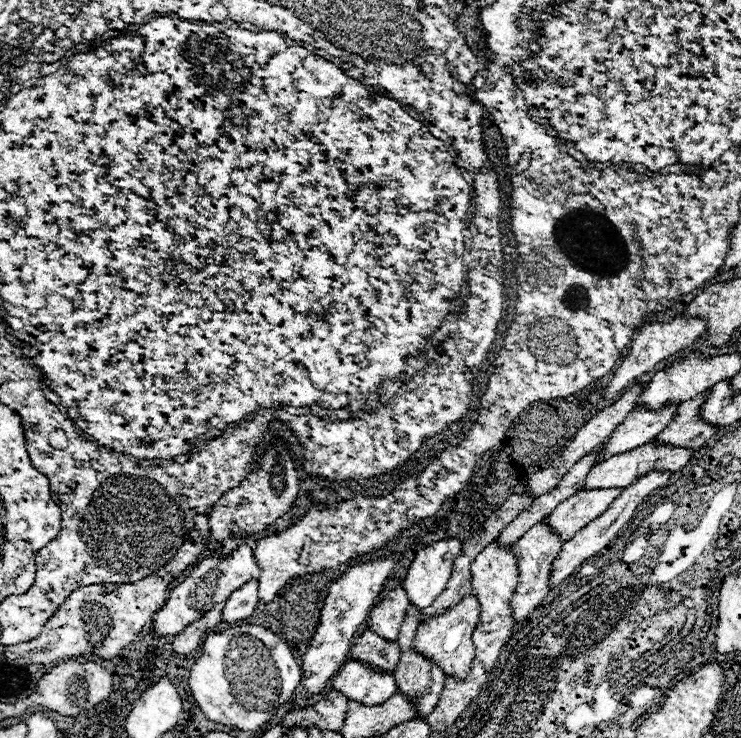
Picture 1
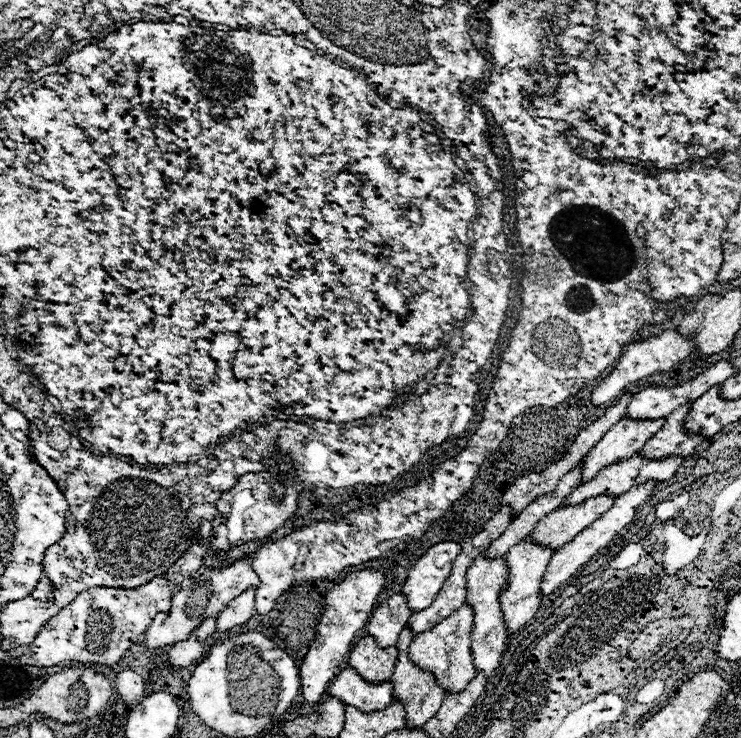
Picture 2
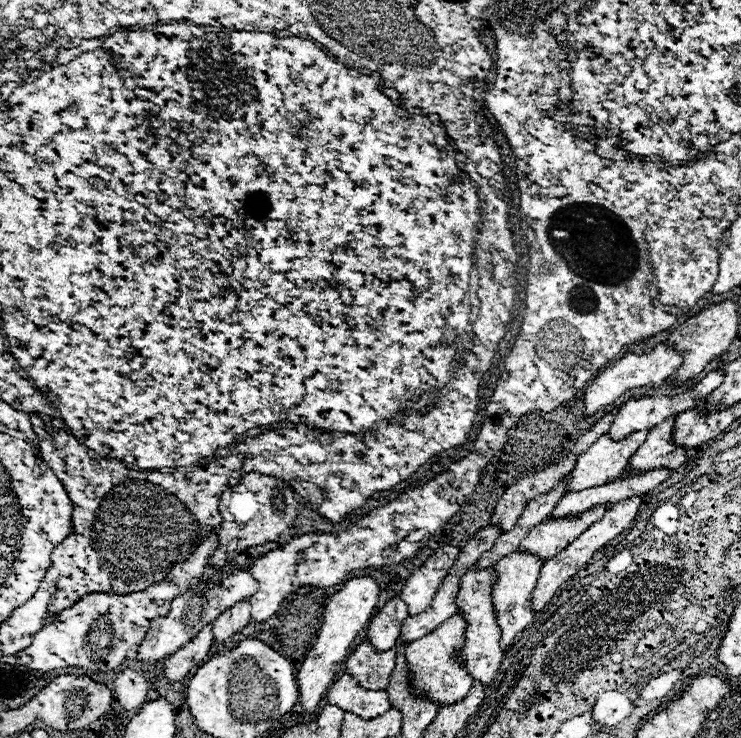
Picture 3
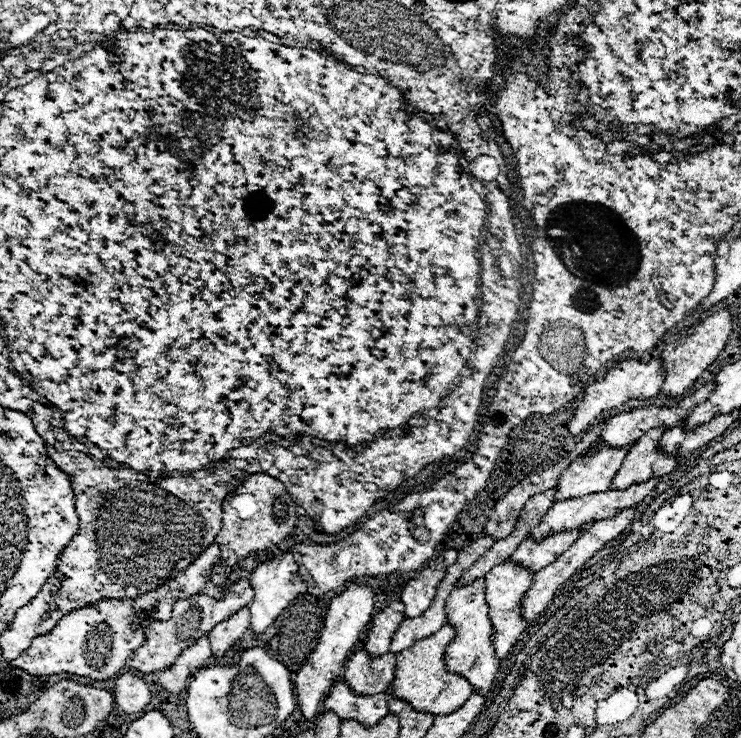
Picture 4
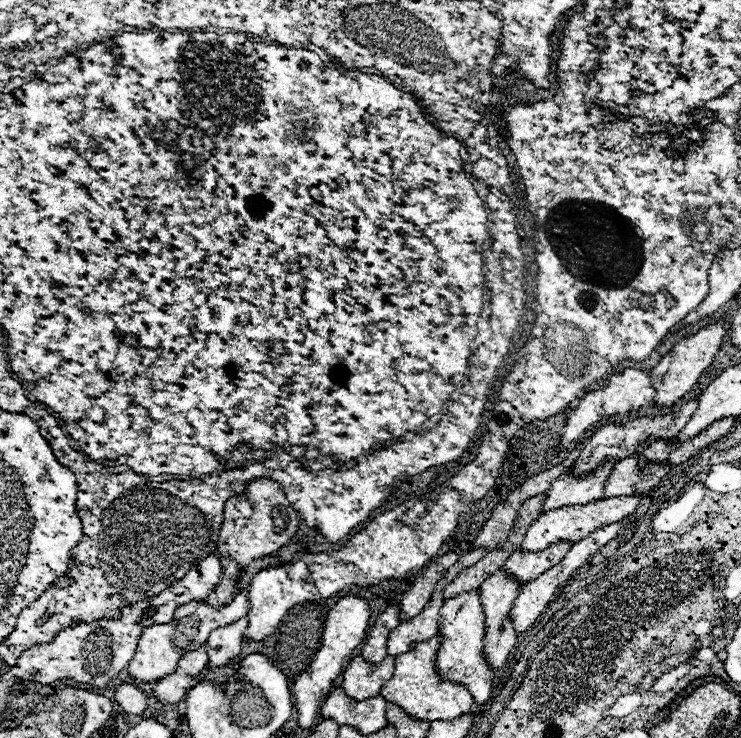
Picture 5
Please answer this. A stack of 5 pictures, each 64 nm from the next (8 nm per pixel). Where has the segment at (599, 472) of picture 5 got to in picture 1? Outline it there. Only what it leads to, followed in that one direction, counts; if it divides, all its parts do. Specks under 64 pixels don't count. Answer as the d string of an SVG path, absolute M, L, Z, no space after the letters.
M670 404L660 410L634 408L634 412L630 412L630 416L622 424L618 424L618 428L612 432L612 436L602 444L606 450L602 460L610 458L614 454L634 450L634 448L646 444L648 440L656 438L658 432L662 432L666 428L666 424L672 420L676 410L678 410L678 404Z

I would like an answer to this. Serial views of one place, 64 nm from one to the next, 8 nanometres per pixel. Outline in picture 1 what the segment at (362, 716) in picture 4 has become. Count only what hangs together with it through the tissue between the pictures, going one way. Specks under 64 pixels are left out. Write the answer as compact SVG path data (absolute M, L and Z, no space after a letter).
M360 660L342 664L340 672L332 678L332 688L344 692L350 700L360 700L368 706L382 704L398 690L392 672L372 670Z

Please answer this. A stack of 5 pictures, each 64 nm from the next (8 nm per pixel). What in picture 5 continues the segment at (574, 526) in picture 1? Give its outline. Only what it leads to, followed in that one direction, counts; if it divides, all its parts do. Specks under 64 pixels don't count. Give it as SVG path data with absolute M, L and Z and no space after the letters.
M570 542L550 544L550 548L544 548L542 552L522 552L522 548L518 548L518 552L514 552L514 556L510 556L510 560L506 560L502 568L518 576L522 582L530 582L544 570L558 564L566 556L570 546Z

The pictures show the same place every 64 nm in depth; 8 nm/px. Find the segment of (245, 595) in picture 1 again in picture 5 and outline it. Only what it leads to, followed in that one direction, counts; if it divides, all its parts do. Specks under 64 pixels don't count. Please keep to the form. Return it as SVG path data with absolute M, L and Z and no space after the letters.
M242 616L242 620L236 620L226 628L216 628L214 632L210 632L210 638L206 642L210 668L230 664L240 654L246 628L248 628L248 616Z

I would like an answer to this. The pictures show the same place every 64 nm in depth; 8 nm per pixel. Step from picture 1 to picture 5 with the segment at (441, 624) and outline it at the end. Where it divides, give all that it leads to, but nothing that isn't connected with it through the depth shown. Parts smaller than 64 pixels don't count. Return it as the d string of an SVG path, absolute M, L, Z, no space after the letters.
M432 636L428 642L416 644L410 652L396 658L396 670L394 676L382 686L380 696L388 702L394 702L402 706L410 716L418 720L454 720L464 712L470 712L472 708L472 696L462 684L454 682L442 682L442 678L436 672L436 652L440 648L442 636Z

